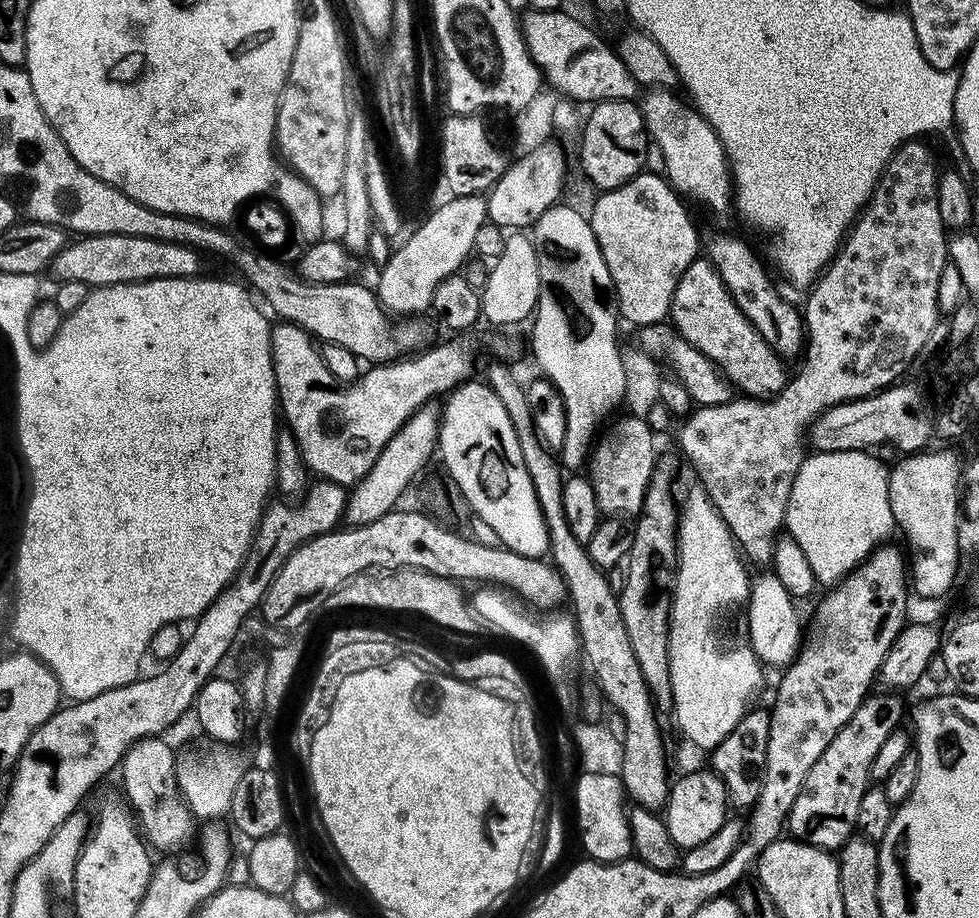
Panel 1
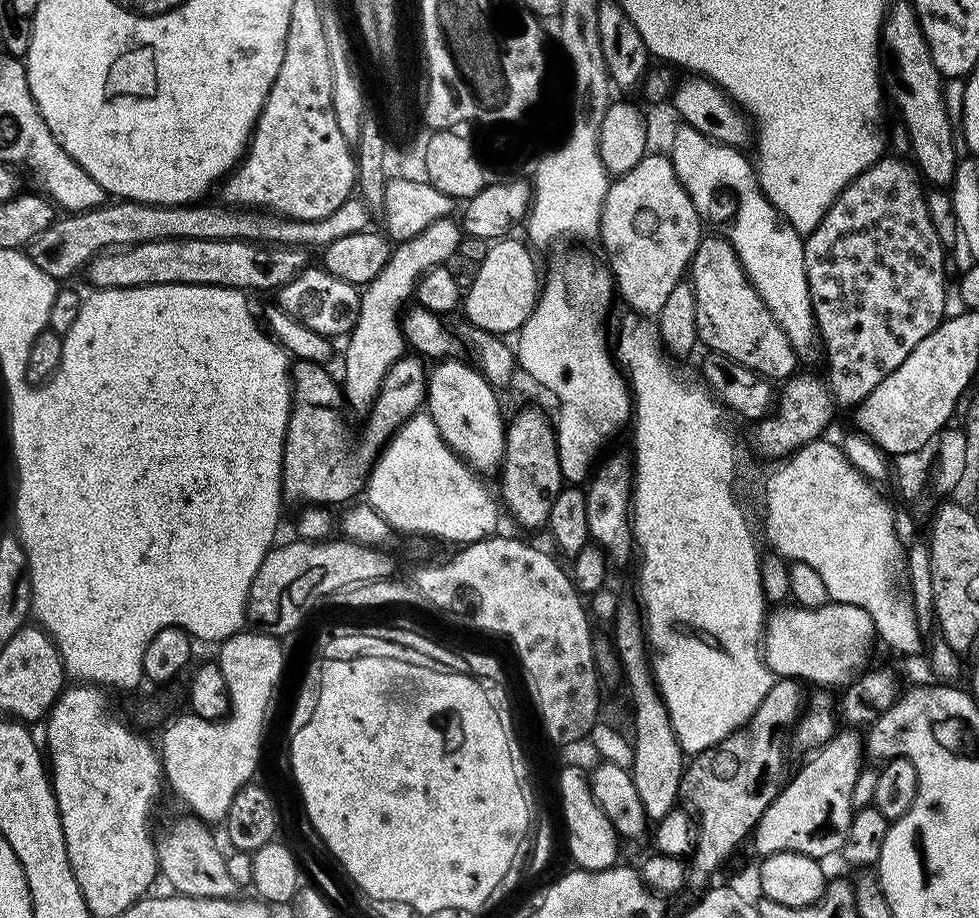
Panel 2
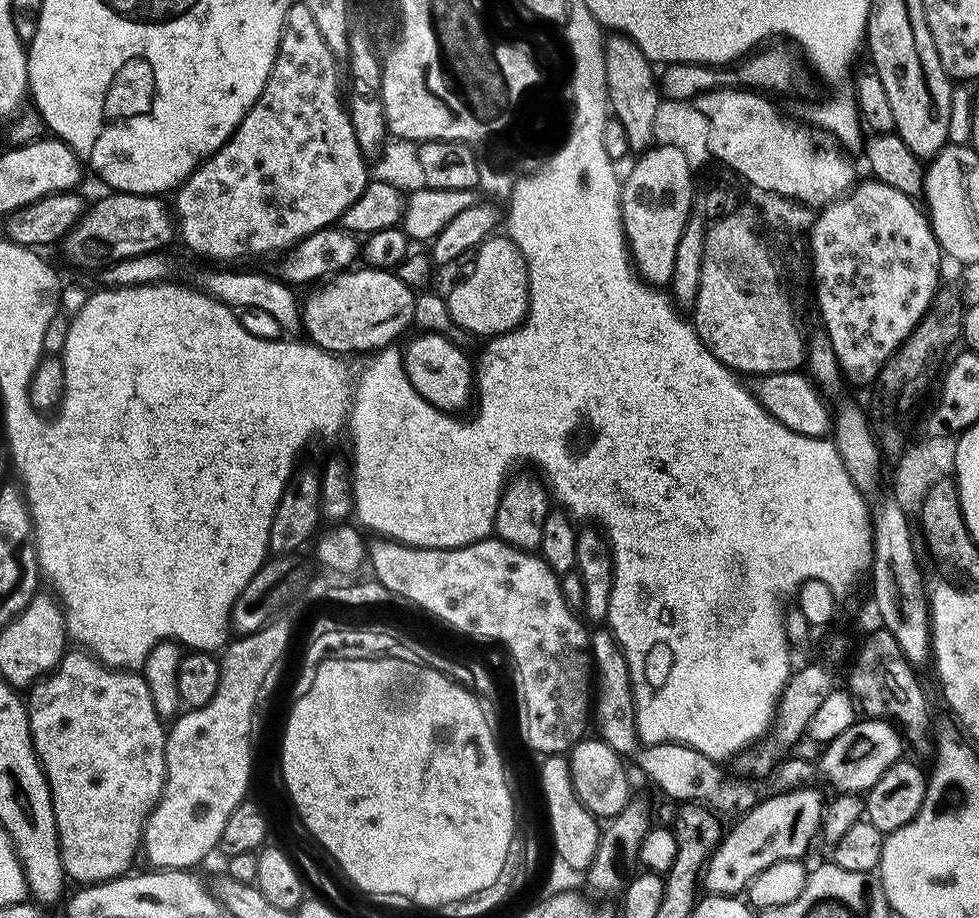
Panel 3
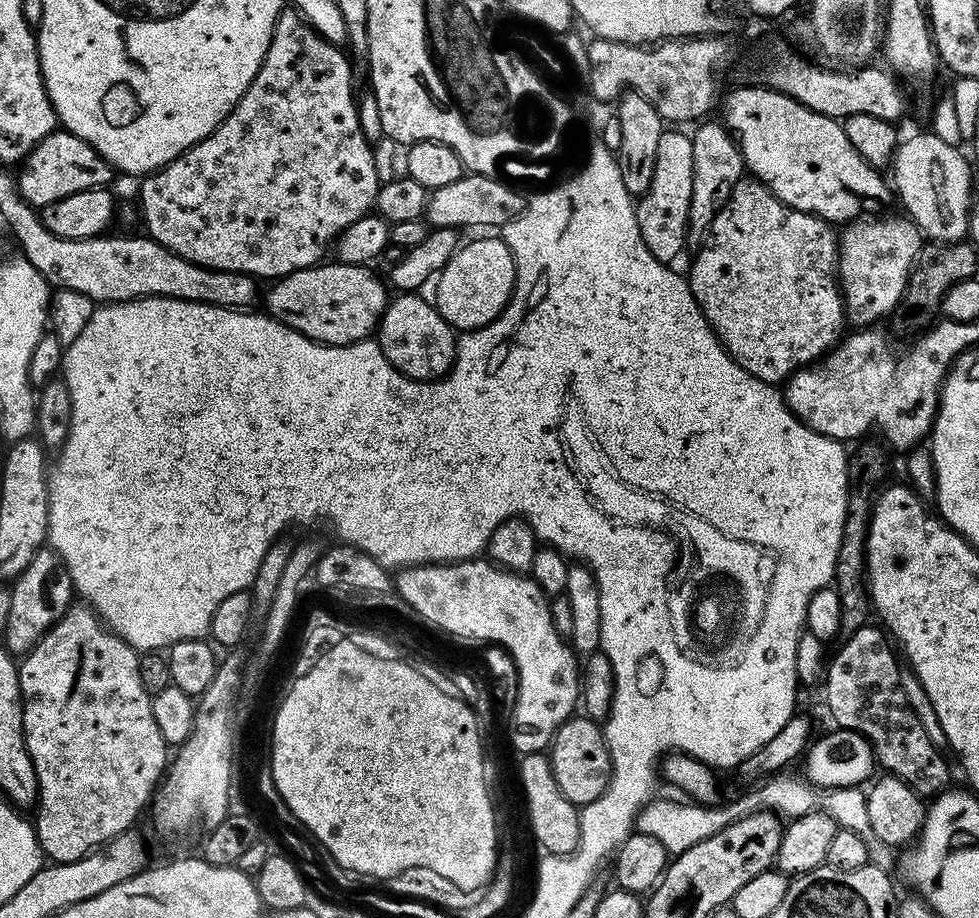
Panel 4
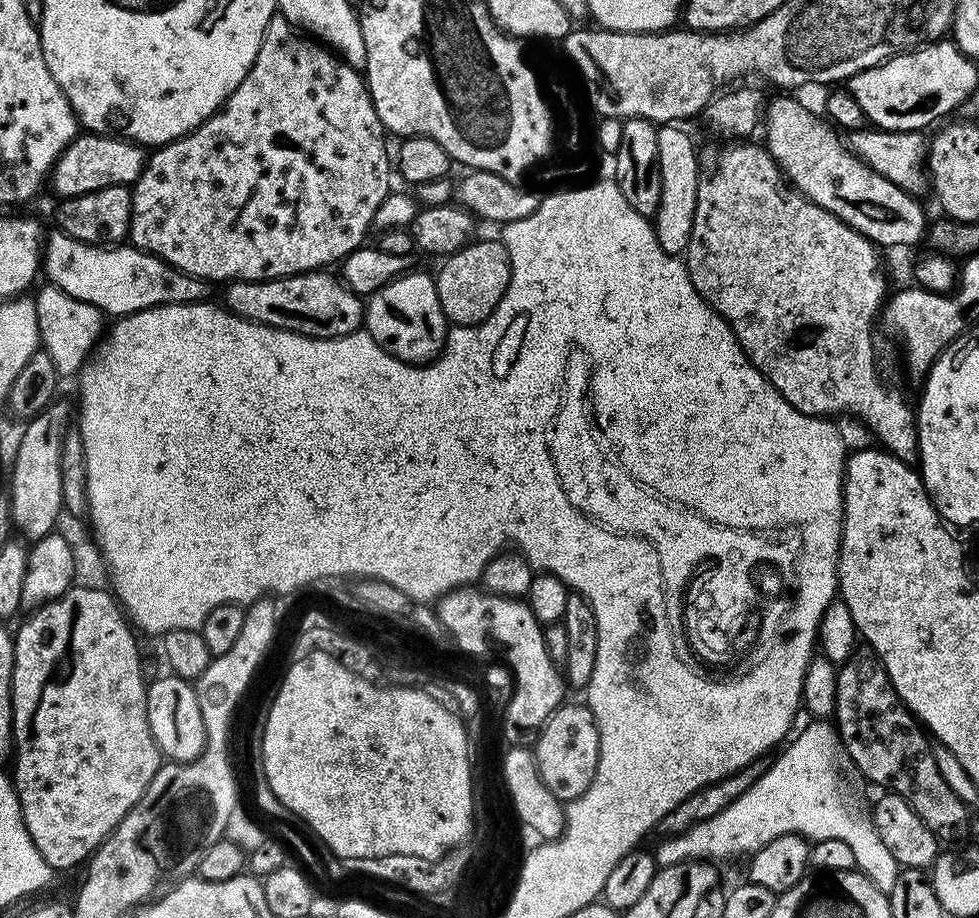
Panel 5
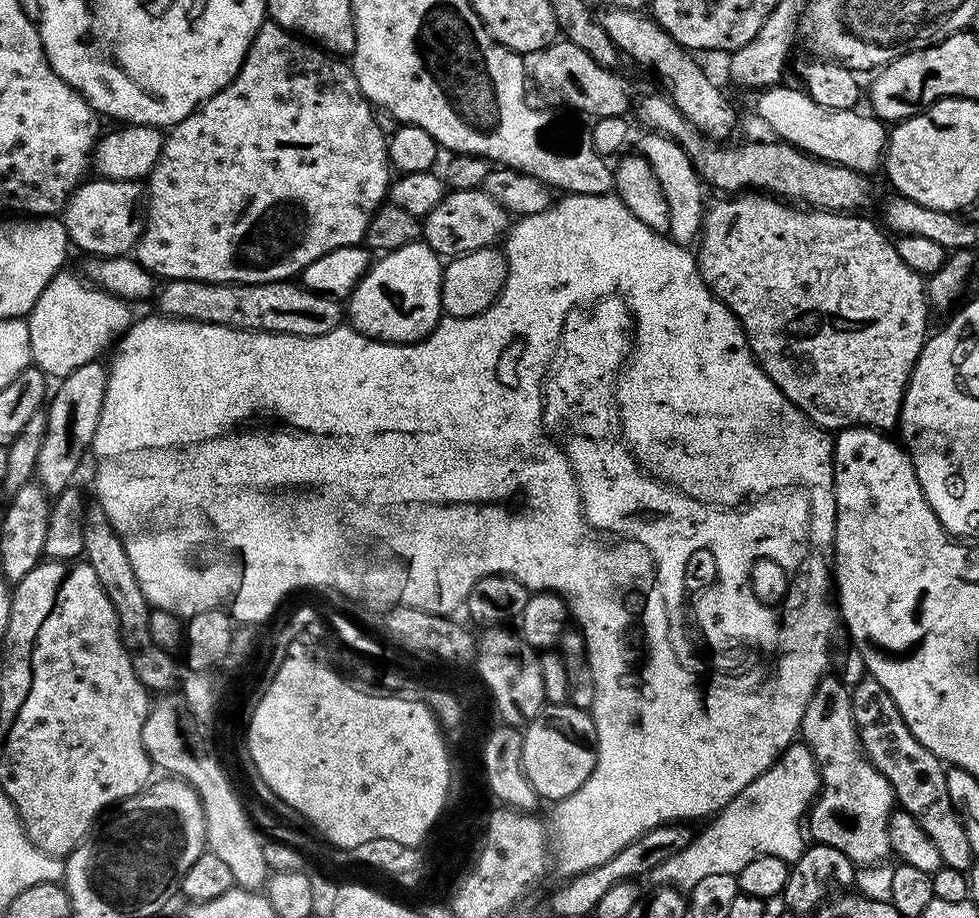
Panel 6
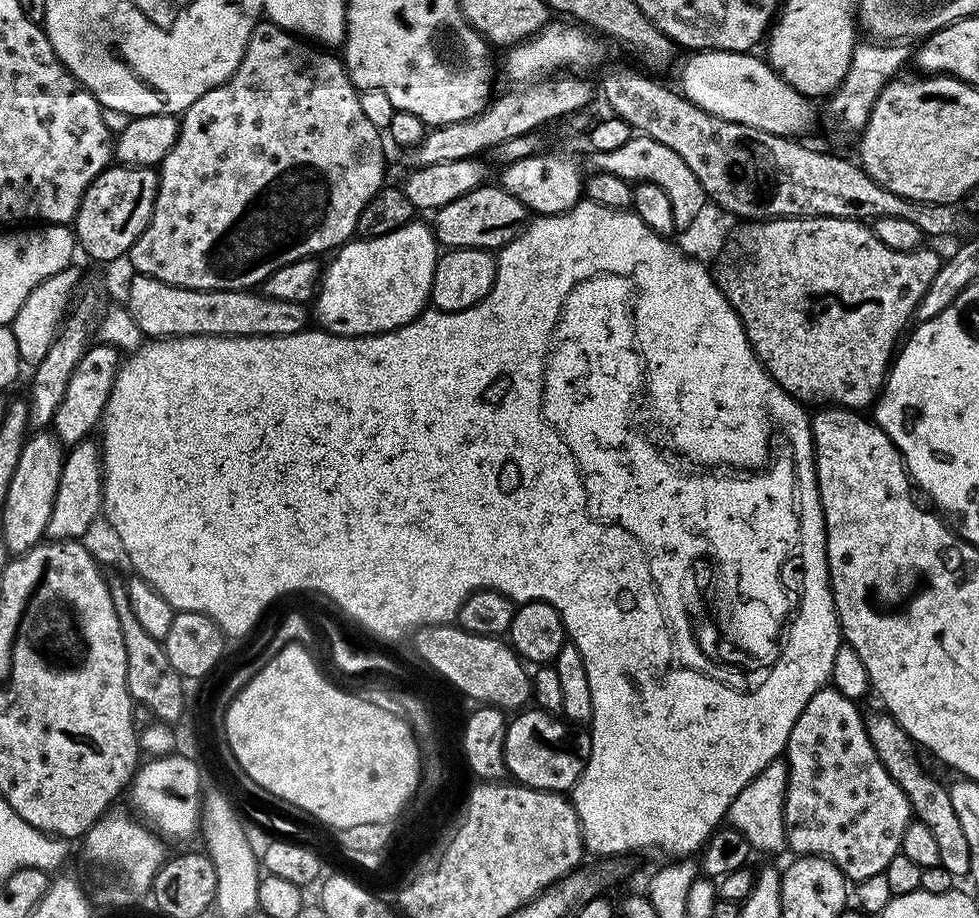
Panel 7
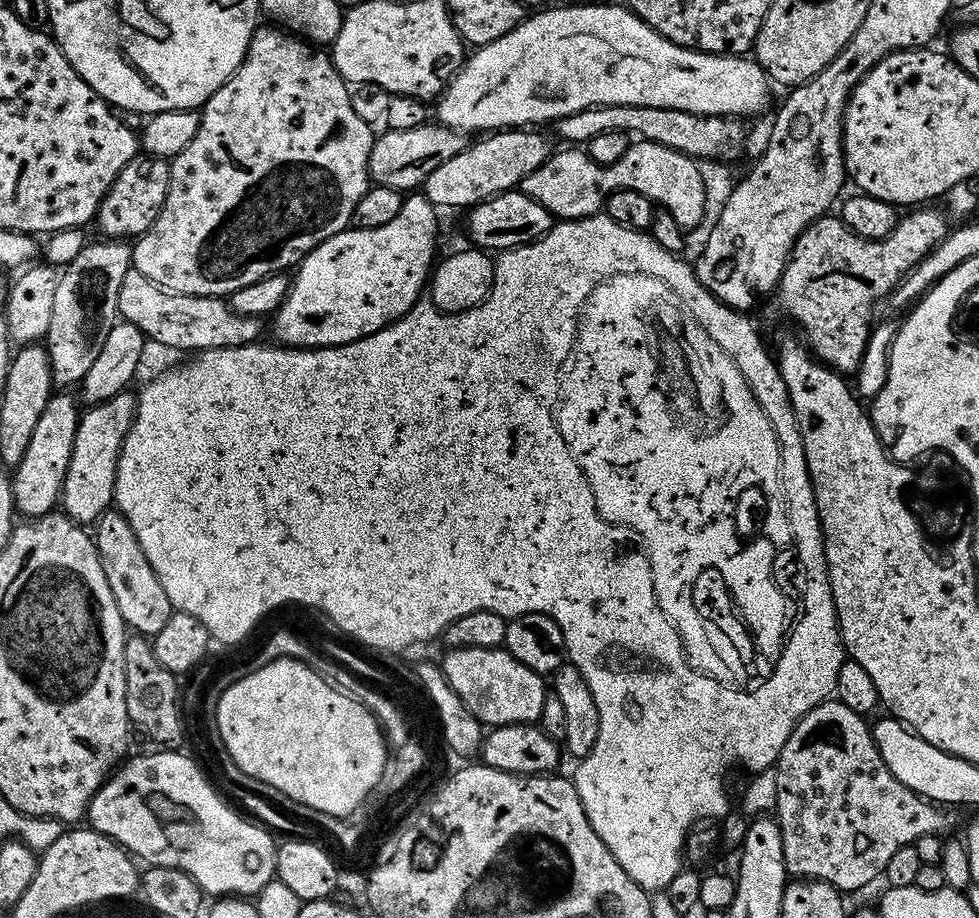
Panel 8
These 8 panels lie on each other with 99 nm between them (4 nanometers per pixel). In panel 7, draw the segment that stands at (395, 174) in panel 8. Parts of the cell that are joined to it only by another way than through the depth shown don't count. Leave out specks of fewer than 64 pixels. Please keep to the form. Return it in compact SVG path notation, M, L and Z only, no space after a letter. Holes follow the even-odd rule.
M557 74L549 79L541 80L539 82L533 82L527 87L525 87L523 90L516 90L520 92L516 93L508 93L506 96L500 96L497 95L495 99L491 101L491 104L484 109L483 112L481 112L479 115L477 115L474 119L470 120L463 120L460 123L454 123L454 124L442 124L436 127L433 127L431 130L425 131L424 138L420 144L417 144L415 148L411 149L407 153L409 165L411 165L412 168L421 168L422 166L438 166L438 162L458 162L459 160L470 160L476 157L479 157L481 153L480 151L485 148L485 150L491 150L492 148L498 146L502 142L506 142L507 140L513 140L514 138L518 138L522 134L526 134L527 132L534 132L540 129L543 129L545 127L544 123L547 122L547 120L556 120L559 121L561 118L567 118L572 115L574 112L582 112L585 111L589 106L588 103L592 100L592 88L590 85L587 84L584 80L579 80L580 76L576 74Z

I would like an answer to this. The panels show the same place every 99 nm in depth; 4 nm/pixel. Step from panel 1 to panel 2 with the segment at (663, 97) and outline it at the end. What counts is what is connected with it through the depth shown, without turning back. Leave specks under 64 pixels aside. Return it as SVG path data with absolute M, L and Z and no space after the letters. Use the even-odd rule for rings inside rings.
M682 124L674 136L670 159L678 182L682 182L686 194L690 194L690 202L694 202L701 214L708 214L715 206L716 195L723 188L732 191L736 209L728 220L726 231L730 246L734 246L740 265L744 267L744 273L756 293L770 314L774 314L774 322L778 322L778 326L782 326L782 334L790 338L797 361L801 365L821 363L820 334L816 331L810 286L806 282L805 237L794 230L792 224L782 222L780 213L760 189L760 179L756 177L753 161L749 157L747 160L740 152L743 151L739 147L720 144L693 127Z

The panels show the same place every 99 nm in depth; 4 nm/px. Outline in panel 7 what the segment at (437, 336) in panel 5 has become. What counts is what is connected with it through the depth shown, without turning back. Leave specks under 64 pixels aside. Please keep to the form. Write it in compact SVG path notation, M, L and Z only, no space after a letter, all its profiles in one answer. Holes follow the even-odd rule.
M417 222L406 223L390 234L370 236L367 238L353 238L349 240L347 244L342 244L339 248L335 249L334 255L331 257L333 260L330 261L329 264L326 264L326 267L323 269L322 279L314 297L314 305L316 304L316 320L320 323L317 325L319 325L323 331L332 332L335 336L374 336L377 332L392 332L396 328L406 326L429 307L432 294L432 279L434 278L434 270L436 269L438 259L438 245L433 229L429 227L429 225L427 228L424 224L416 223Z

